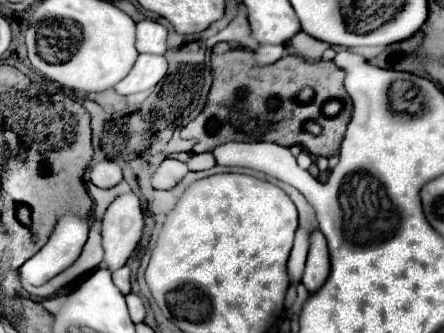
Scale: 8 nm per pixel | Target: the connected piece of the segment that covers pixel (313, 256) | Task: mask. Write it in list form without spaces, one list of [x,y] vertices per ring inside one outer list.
[[[312,231],[302,283],[310,293],[314,293],[322,287],[322,283],[326,283],[328,273],[330,273],[330,255],[328,255],[326,237],[322,235],[322,231]]]

